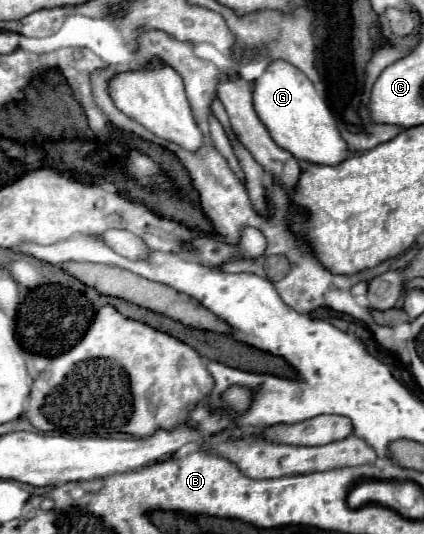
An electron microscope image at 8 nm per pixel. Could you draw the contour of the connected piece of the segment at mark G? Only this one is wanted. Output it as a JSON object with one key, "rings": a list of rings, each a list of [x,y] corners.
{"rings":[[[270,60],[264,74],[252,82],[252,106],[272,140],[298,160],[314,164],[338,164],[348,156],[328,104],[318,96],[314,84],[292,64]]]}

